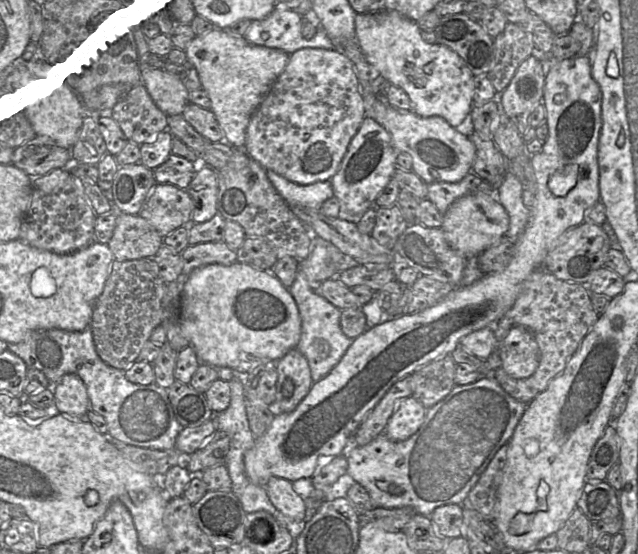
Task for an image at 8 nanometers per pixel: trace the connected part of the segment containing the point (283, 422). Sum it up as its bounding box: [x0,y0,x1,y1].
[244,55,602,486]

